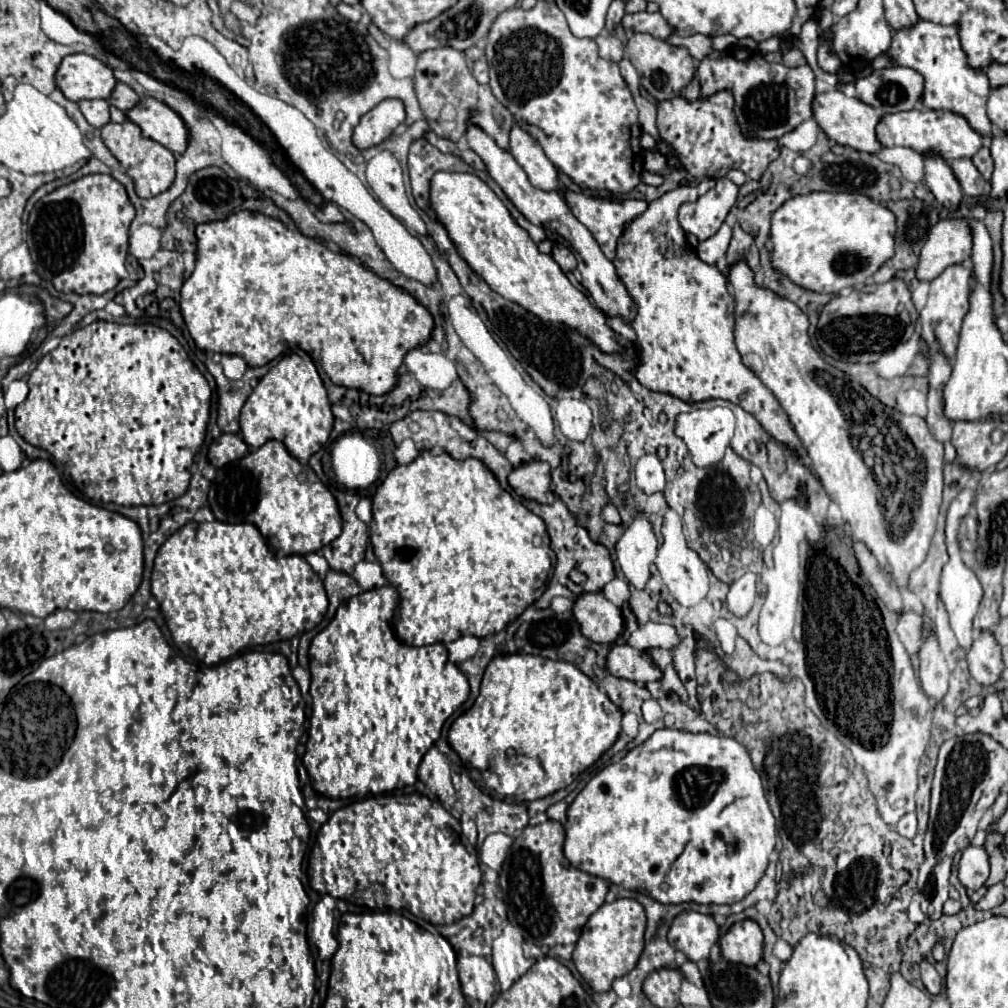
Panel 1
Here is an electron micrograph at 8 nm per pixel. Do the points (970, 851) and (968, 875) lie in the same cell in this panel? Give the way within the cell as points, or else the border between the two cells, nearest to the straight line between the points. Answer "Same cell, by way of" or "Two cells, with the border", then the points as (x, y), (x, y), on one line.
Same cell, by way of (967, 863)

